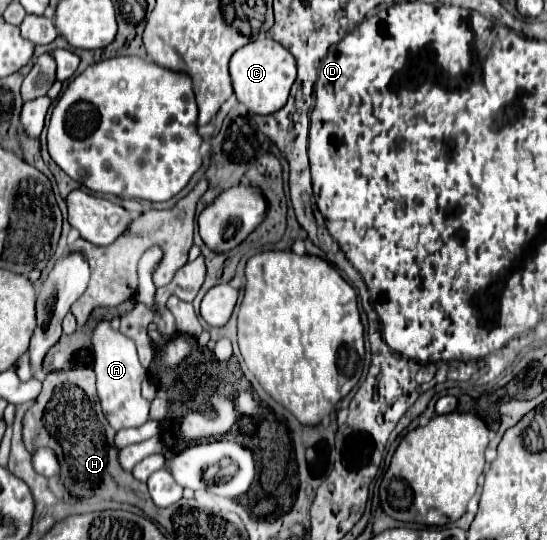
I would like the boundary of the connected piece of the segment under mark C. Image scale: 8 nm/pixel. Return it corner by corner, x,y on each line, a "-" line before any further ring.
260,38
236,50
230,60
230,78
236,98
254,114
272,114
280,110
296,80
296,62
292,54
272,38

